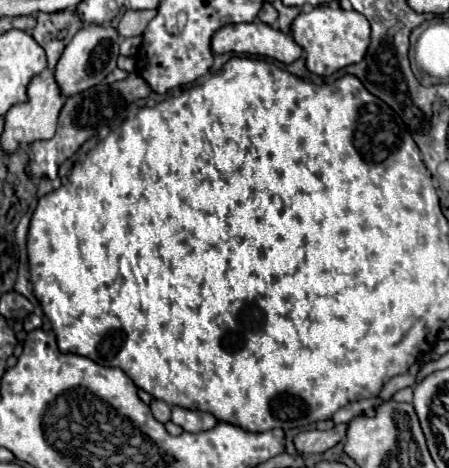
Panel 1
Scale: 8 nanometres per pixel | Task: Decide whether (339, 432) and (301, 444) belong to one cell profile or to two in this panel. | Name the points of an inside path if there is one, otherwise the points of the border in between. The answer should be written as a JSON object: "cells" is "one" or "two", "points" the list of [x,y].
{"cells":"one","points":[[319,434]]}

